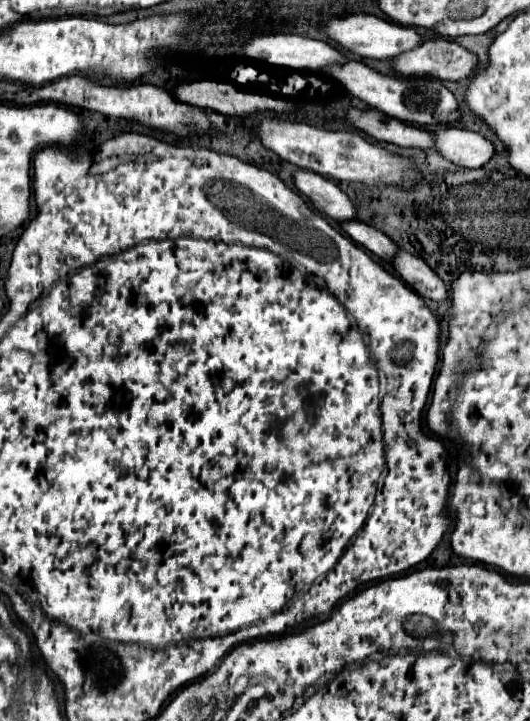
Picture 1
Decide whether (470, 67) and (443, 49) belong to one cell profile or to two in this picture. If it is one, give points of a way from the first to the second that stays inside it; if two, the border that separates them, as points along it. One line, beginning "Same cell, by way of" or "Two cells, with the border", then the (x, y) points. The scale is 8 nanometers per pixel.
Same cell, by way of (465, 55)

